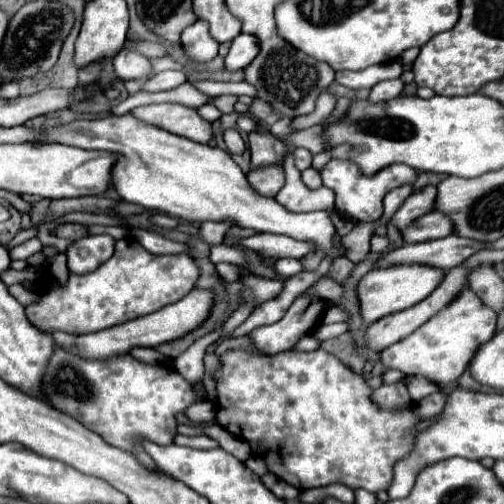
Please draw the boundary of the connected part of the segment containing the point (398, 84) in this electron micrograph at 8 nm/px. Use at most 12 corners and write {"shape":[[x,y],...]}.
{"shape":[[381,81],[371,89],[369,99],[379,103],[399,97],[403,81]]}

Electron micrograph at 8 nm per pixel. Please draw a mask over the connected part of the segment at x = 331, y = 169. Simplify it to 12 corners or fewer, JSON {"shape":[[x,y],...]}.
{"shape":[[349,161],[321,169],[335,207],[377,221],[383,197],[413,185],[417,171],[389,165],[367,177]]}

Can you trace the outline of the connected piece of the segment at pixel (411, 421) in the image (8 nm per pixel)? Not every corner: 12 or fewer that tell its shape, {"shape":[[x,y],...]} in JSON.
{"shape":[[227,351],[217,421],[297,489],[387,489],[413,409],[337,357]]}

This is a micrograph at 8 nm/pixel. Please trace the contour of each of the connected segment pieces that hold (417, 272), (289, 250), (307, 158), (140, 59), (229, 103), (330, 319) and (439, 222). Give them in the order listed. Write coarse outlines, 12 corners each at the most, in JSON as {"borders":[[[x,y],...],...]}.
{"borders":[[[371,269],[357,285],[371,325],[423,301],[445,271]],[[255,233],[241,243],[265,259],[303,257],[311,243]],[[295,149],[295,167],[305,171],[311,165],[311,151]],[[133,51],[113,57],[121,81],[149,77],[151,61]],[[233,95],[211,97],[207,103],[221,113],[231,113],[237,97]],[[329,307],[321,323],[345,321],[345,313],[339,307]],[[435,211],[401,231],[405,243],[451,235],[451,221]]]}

